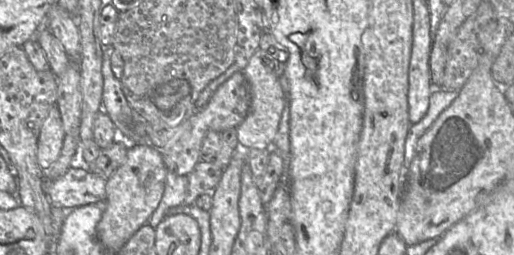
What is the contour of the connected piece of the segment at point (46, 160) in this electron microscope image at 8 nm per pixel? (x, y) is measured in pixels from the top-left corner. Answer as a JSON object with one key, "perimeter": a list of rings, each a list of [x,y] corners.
{"perimeter":[[[56,105],[52,106],[45,118],[37,146],[37,162],[42,169],[48,168],[60,156],[65,138],[65,132]]]}

